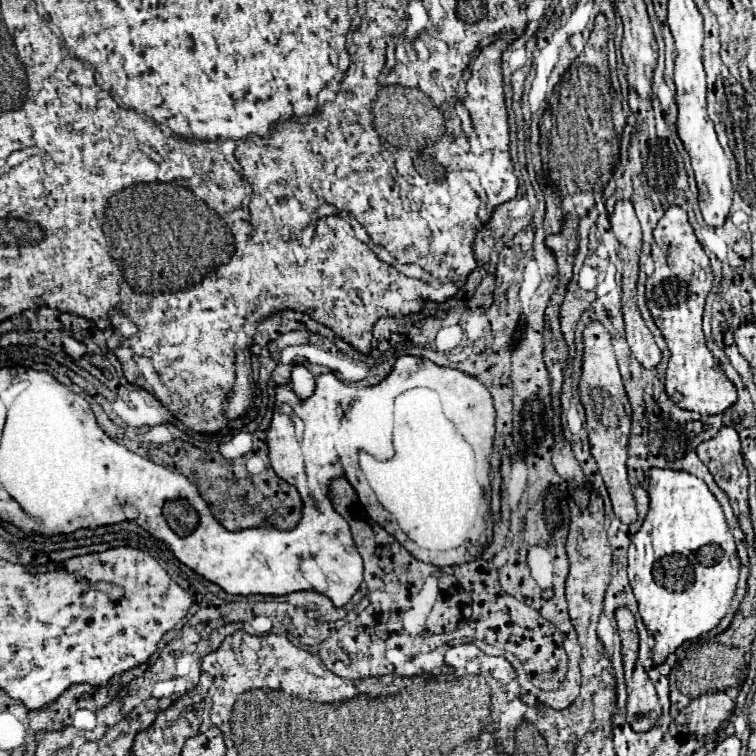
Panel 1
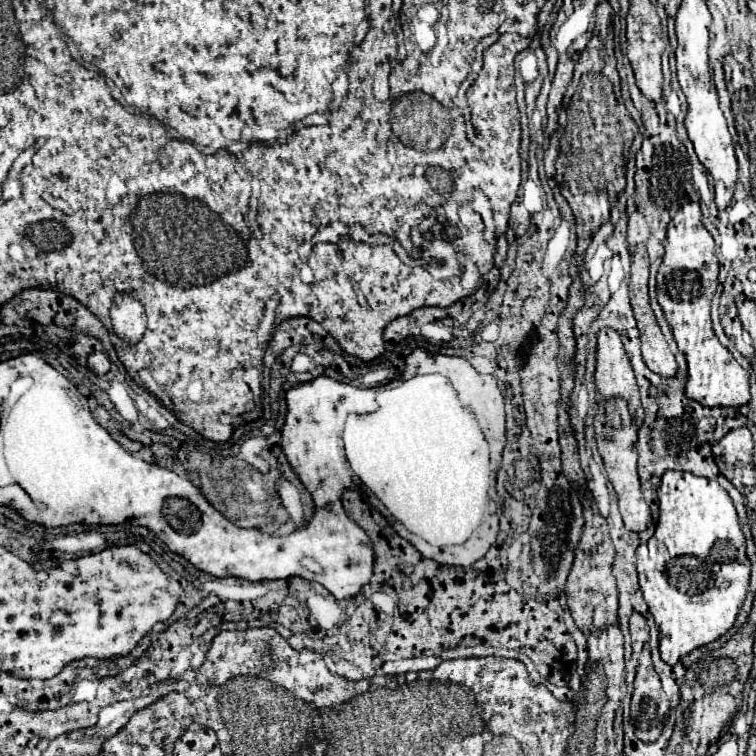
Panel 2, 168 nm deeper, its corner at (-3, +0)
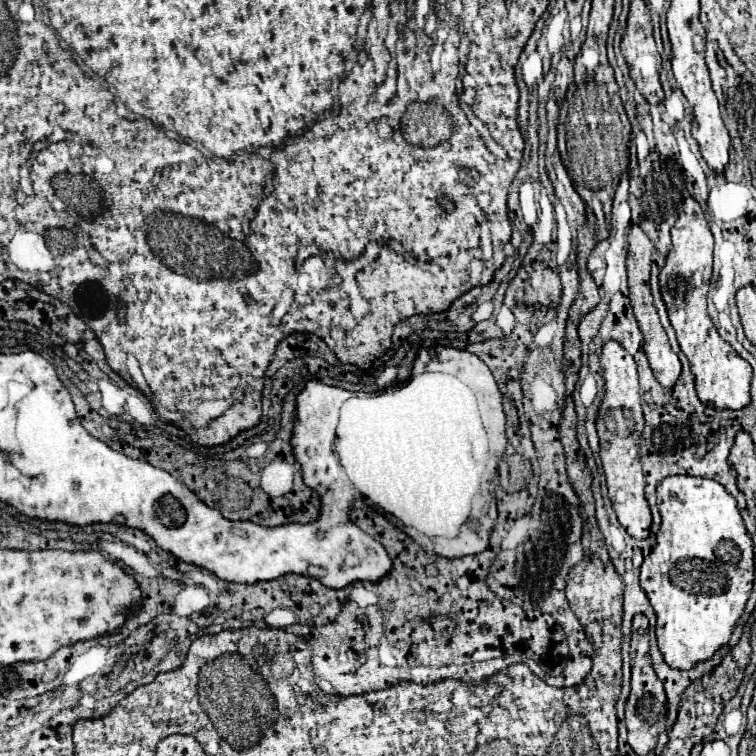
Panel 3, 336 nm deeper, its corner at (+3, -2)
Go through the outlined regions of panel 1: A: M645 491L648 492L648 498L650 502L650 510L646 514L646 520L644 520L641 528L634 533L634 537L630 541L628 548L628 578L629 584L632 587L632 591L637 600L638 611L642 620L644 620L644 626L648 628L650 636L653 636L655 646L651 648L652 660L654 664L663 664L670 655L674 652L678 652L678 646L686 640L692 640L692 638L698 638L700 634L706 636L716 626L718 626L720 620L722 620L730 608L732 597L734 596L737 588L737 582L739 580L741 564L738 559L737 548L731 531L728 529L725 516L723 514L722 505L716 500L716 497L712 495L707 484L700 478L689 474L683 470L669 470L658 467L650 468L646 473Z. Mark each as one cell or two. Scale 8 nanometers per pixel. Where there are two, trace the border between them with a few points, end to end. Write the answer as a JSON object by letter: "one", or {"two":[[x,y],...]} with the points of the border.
{"A":"one"}

